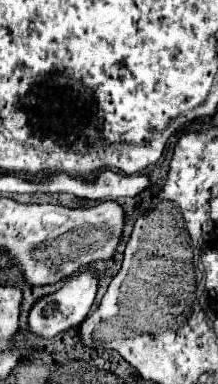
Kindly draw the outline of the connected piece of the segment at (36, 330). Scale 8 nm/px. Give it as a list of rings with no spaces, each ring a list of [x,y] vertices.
[[[86,270],[86,272],[80,272],[76,274],[74,278],[66,280],[64,286],[56,292],[56,294],[50,294],[50,296],[44,296],[42,300],[38,300],[30,314],[28,314],[28,332],[32,336],[38,336],[38,338],[54,338],[70,328],[76,328],[90,312],[90,306],[94,302],[94,296],[96,296],[96,290],[98,290],[98,280],[94,276],[92,270]]]

